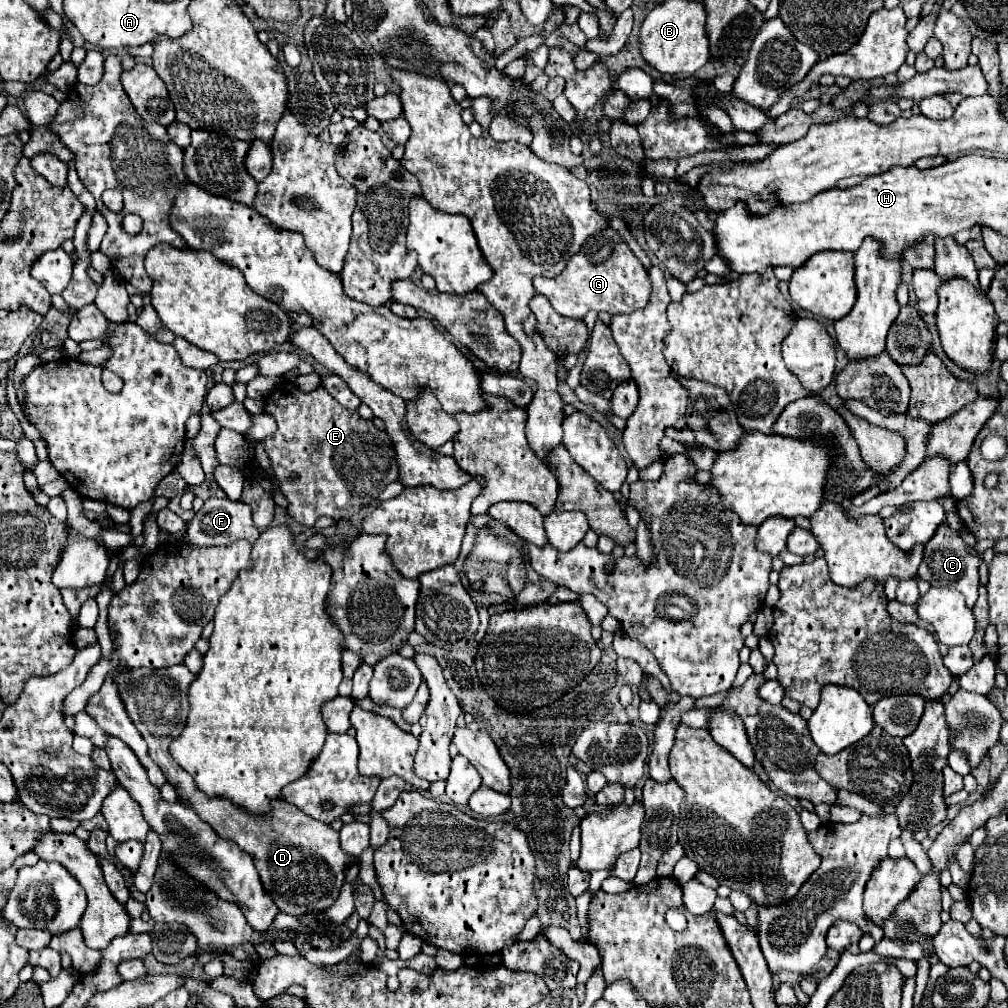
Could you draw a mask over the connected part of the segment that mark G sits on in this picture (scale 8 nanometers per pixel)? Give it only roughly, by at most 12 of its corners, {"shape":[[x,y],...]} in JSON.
{"shape":[[609,227],[533,287],[559,315],[643,309],[651,281]]}

